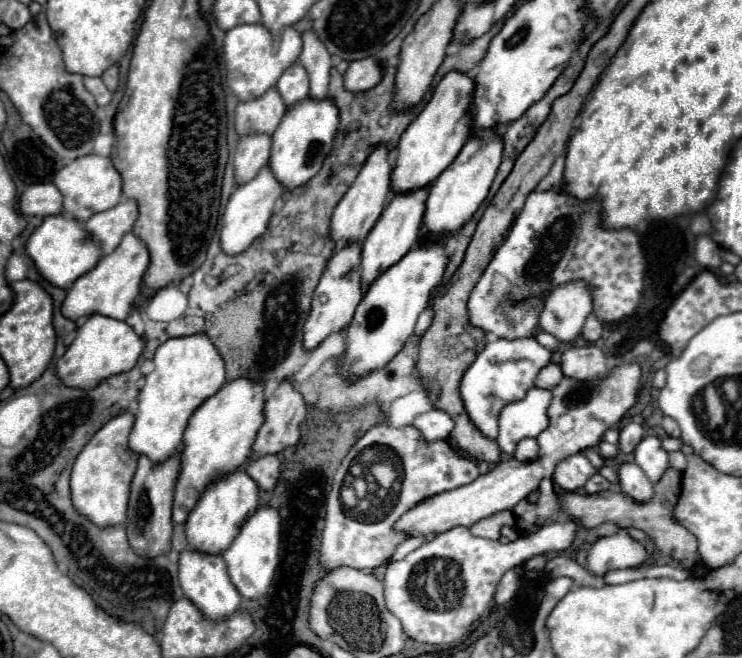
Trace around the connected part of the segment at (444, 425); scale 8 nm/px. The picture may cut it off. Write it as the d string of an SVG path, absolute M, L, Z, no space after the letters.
M436 408L418 416L414 420L414 426L422 432L424 440L428 440L428 442L438 440L438 438L448 438L454 428L452 418L444 410L436 410Z

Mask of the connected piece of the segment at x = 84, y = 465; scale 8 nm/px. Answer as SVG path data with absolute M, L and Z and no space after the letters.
M130 410L120 412L104 428L100 428L92 440L84 446L78 454L70 488L72 488L72 504L82 516L88 516L94 524L122 524L128 512L128 496L130 496L130 482L136 472L138 456L128 448L128 434L134 424L134 414Z

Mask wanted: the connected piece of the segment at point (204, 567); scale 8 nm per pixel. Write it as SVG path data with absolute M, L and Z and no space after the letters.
M188 548L188 550L180 552L178 564L180 564L180 586L184 590L184 596L188 600L192 600L200 608L200 612L204 612L204 616L208 616L208 620L214 620L214 622L226 620L232 612L236 612L240 608L242 596L230 582L226 564L220 554L204 554L204 552Z

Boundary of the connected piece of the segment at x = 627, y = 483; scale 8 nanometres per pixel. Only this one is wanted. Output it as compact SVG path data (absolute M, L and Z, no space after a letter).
M622 464L618 470L618 478L622 492L632 496L636 502L648 502L652 498L654 486L636 464Z

